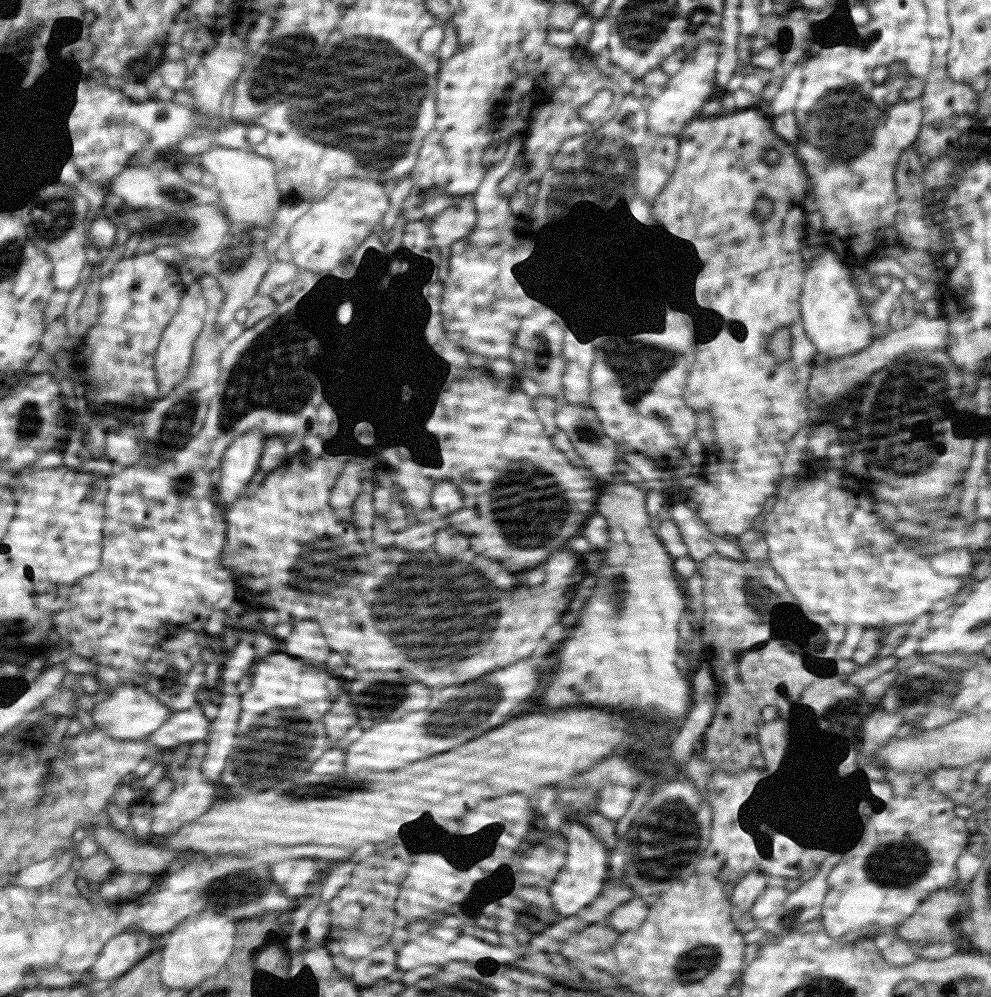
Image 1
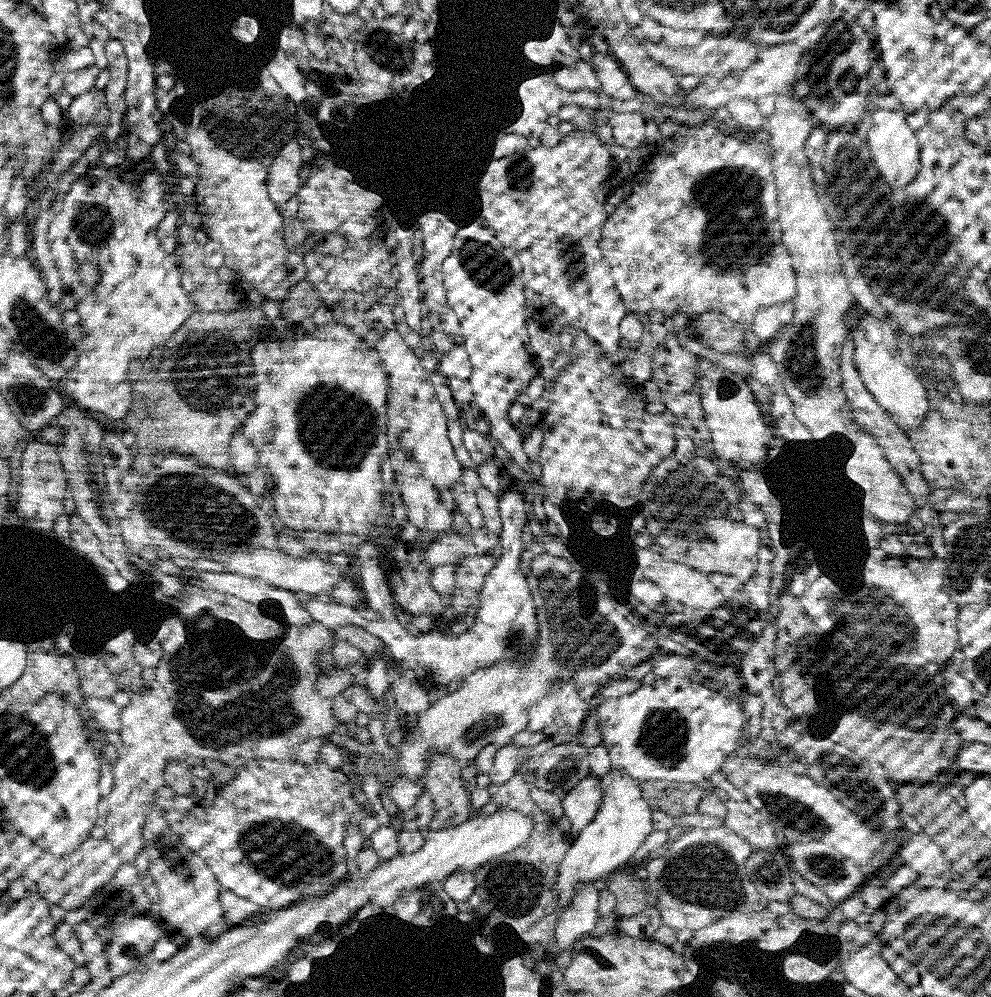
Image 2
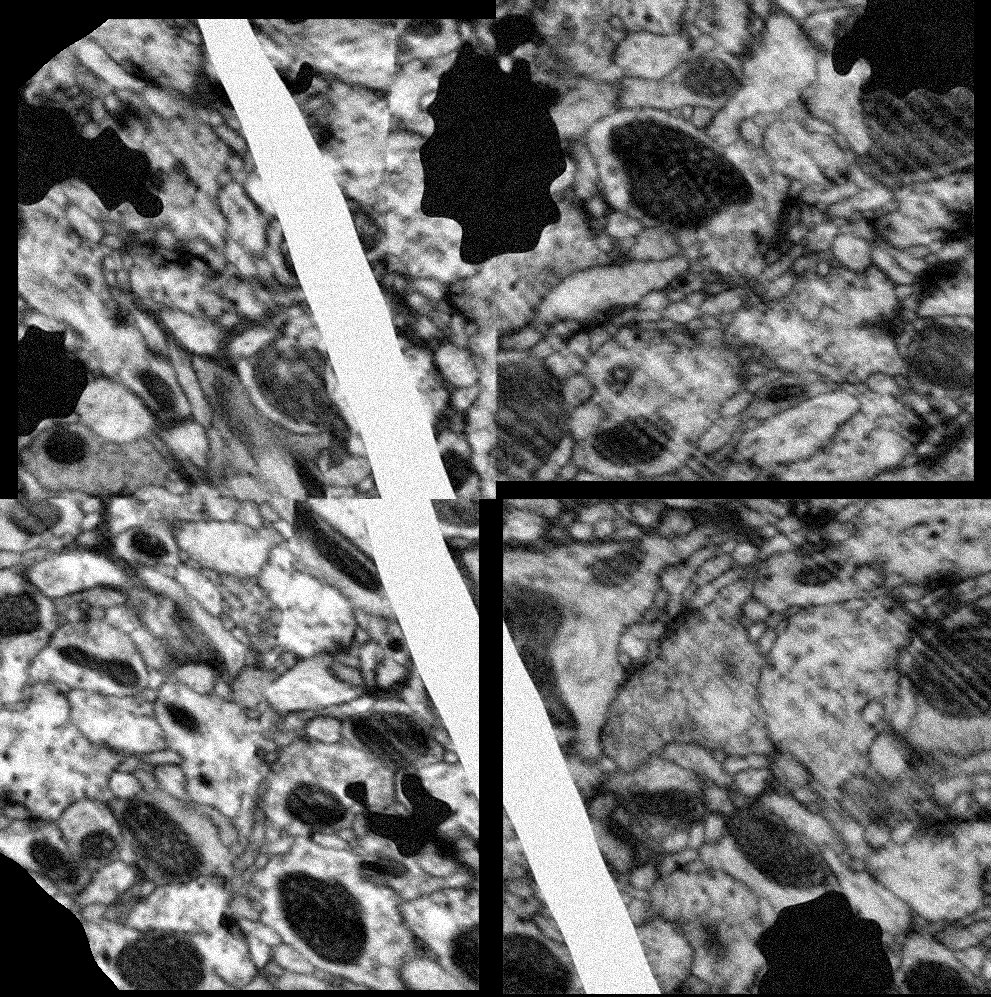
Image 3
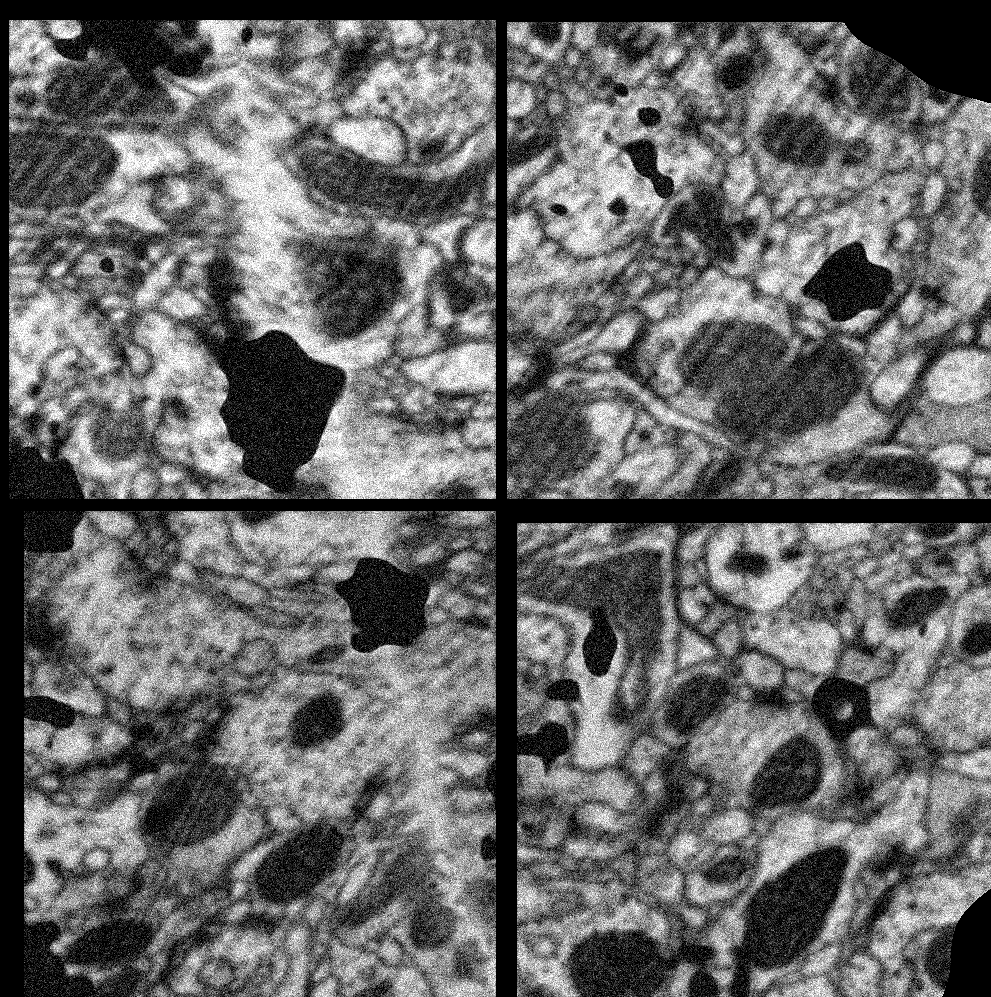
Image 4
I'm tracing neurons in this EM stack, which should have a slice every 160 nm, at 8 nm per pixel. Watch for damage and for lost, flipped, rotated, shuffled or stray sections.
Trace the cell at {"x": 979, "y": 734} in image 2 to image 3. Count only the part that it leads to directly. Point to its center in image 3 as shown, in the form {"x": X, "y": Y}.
{"x": 147, "y": 324}

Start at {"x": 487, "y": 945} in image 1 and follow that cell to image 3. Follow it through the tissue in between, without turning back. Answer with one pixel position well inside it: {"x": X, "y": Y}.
{"x": 193, "y": 582}

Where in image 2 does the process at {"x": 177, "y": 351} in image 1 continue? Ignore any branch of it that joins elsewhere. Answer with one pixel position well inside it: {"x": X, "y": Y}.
{"x": 897, "y": 153}

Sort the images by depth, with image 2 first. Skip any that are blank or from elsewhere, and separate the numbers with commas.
2, 4, 3, 1

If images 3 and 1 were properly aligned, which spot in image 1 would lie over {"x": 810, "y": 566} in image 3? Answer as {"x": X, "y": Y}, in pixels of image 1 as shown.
{"x": 722, "y": 480}

